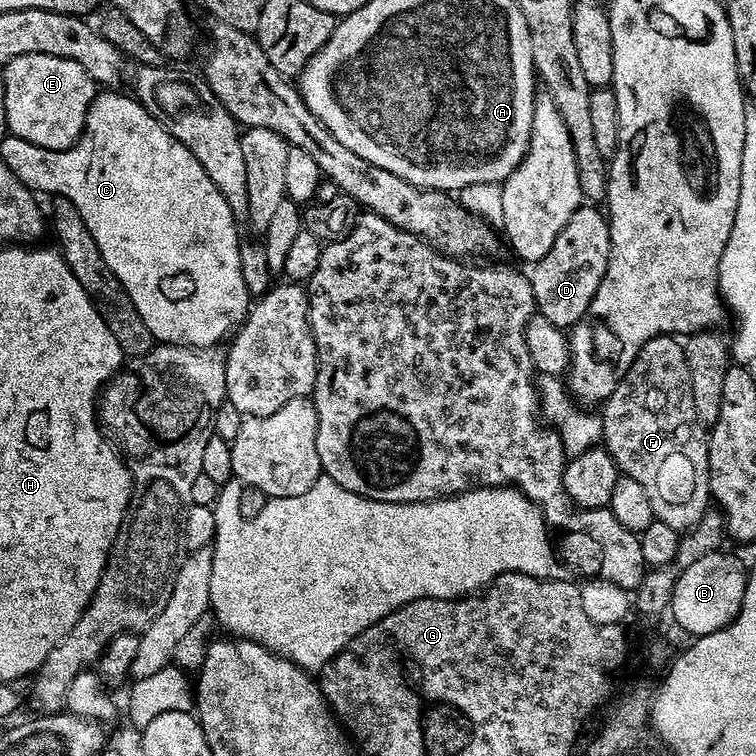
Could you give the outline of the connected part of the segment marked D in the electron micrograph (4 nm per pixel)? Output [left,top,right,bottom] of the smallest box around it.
[530,206,610,330]

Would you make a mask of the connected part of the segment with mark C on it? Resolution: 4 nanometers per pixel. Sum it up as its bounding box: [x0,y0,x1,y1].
[12,90,250,348]

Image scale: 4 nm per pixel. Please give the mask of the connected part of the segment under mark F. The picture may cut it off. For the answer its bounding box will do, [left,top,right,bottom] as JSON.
[602,336,710,534]

